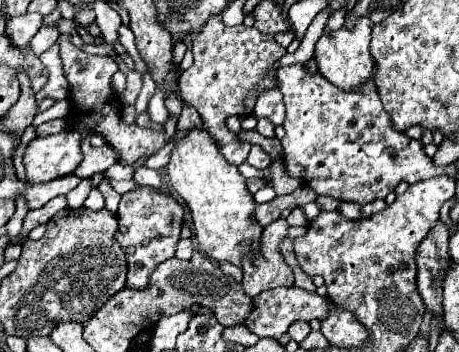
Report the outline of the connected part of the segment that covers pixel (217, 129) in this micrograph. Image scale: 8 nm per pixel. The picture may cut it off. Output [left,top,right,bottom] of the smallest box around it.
[179,16,287,164]

